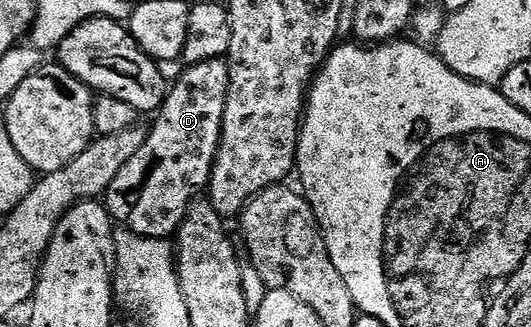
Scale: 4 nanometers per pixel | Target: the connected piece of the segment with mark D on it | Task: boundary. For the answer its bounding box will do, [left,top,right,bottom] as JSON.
[104,59,228,240]

